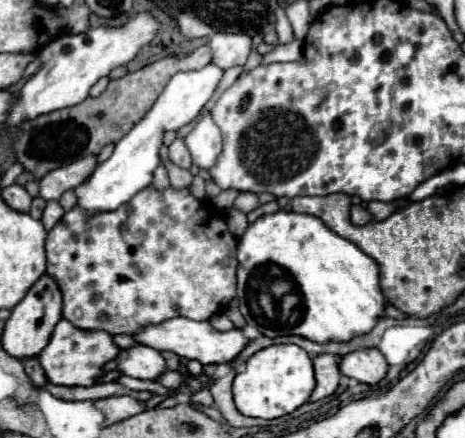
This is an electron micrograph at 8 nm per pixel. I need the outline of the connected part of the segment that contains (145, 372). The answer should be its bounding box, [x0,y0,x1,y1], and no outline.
[117,346,167,380]

